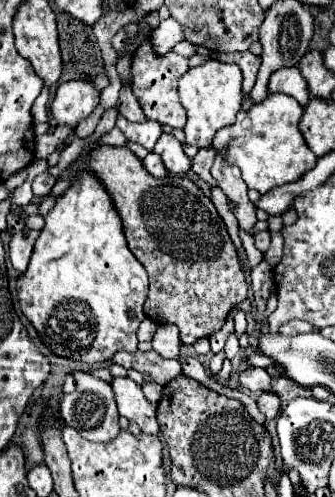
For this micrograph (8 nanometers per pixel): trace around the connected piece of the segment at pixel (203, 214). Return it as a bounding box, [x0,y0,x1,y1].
[89,147,249,345]

